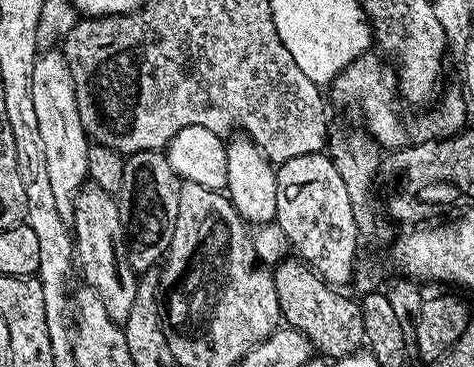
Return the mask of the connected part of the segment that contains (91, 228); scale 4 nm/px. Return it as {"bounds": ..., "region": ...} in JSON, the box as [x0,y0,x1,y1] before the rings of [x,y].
{"bounds":[73,184,139,322],"region":[[[90,184],[80,186],[75,193],[73,208],[73,254],[77,266],[83,269],[82,281],[91,286],[101,296],[105,312],[114,322],[126,322],[133,309],[133,300],[137,300],[139,278],[131,269],[125,254],[125,215],[116,195],[105,192]]]}

